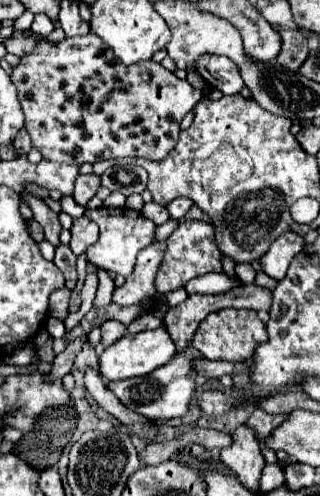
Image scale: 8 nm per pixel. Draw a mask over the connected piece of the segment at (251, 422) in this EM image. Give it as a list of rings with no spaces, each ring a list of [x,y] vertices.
[[[254,409],[254,413],[248,417],[248,421],[244,423],[246,427],[252,427],[256,433],[256,439],[266,439],[288,415],[266,415],[266,411],[262,409]]]

